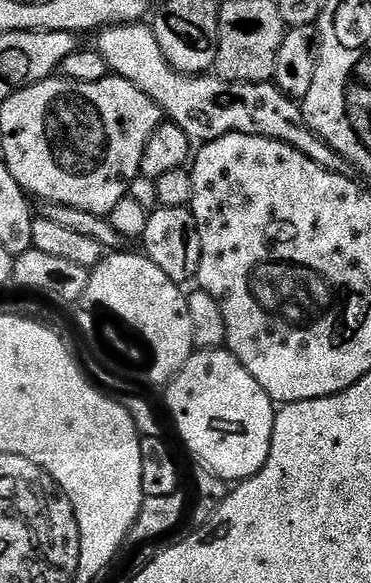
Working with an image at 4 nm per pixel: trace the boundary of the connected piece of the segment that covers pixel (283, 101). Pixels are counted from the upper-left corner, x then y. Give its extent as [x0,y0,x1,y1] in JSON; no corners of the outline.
[94,22,353,175]

